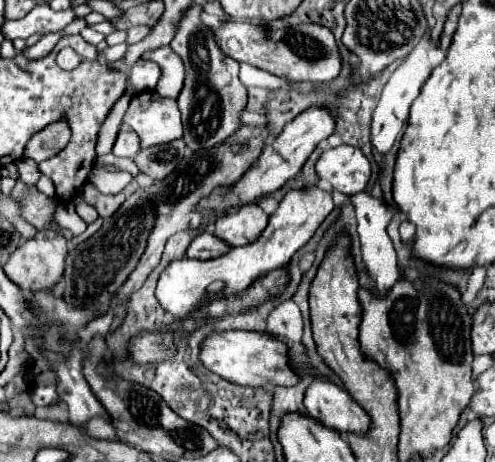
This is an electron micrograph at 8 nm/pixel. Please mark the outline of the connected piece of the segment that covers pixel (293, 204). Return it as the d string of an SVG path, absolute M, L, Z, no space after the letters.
M311 187L309 191L291 191L287 199L281 201L277 211L269 217L267 229L261 233L259 241L253 241L247 247L233 247L231 253L225 253L223 257L201 261L201 259L179 259L171 261L167 269L161 273L157 283L157 299L159 303L171 311L177 317L187 317L191 313L197 313L199 305L207 301L209 291L207 287L213 281L225 283L227 295L241 295L255 283L259 277L267 275L273 269L285 267L293 253L301 249L315 233L315 229L323 223L323 219L335 209L335 203L331 199L331 191L323 191L319 187Z

